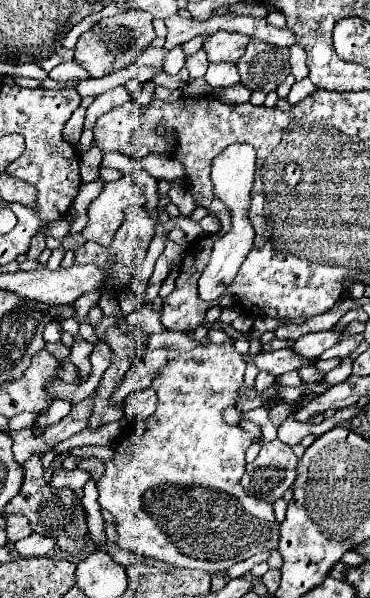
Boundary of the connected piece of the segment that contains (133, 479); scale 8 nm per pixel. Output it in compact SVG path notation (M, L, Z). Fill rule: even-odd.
M228 339L226 343L204 343L204 345L196 345L192 351L188 353L182 353L182 351L176 351L174 347L164 347L168 351L168 359L166 359L166 365L156 373L156 379L152 379L152 389L156 391L158 395L158 409L148 417L144 419L142 423L136 425L138 429L138 437L136 435L128 435L128 431L124 431L110 447L114 449L114 457L110 461L106 461L106 469L104 469L104 475L100 477L98 481L98 491L100 491L100 497L98 497L98 503L102 509L110 511L116 521L118 521L118 547L120 549L128 549L128 551L134 551L134 553L142 553L142 555L150 555L150 557L156 557L156 559L162 559L166 563L172 563L176 567L188 567L188 569L202 569L210 575L218 573L218 571L226 571L230 569L232 565L256 555L256 553L262 553L262 551L272 551L272 549L278 549L278 541L280 541L280 523L276 521L274 517L274 509L272 509L272 503L264 503L256 497L250 497L244 487L240 485L240 477L244 475L244 467L246 467L246 461L244 461L244 453L246 449L252 445L252 435L236 425L228 425L224 423L222 419L222 411L226 407L234 407L234 401L236 401L236 391L244 385L244 369L246 369L246 361L240 353L236 353L234 349L234 339Z

